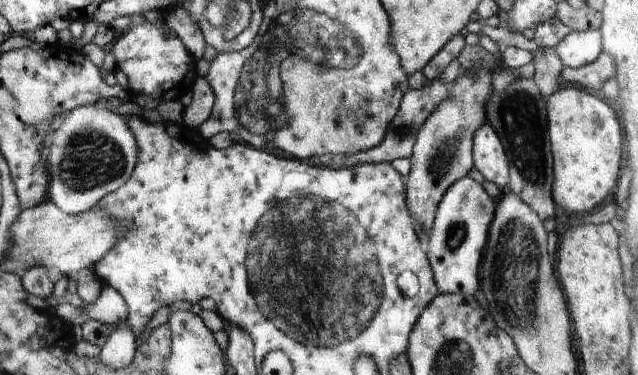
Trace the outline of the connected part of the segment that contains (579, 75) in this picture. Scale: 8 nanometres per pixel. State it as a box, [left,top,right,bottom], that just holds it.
[560,52,617,91]

